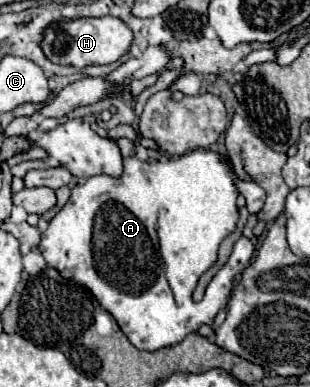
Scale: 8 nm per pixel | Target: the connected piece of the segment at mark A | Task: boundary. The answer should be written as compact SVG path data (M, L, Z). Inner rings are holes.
M200 148L184 156L176 156L172 160L156 162L142 162L134 156L128 156L124 158L124 172L120 178L100 174L72 188L72 196L66 206L50 220L48 228L42 232L38 250L42 252L46 264L50 268L56 268L60 276L88 288L100 302L100 306L106 308L118 320L120 330L138 350L154 352L166 346L174 346L182 342L186 334L196 332L202 324L214 322L214 316L220 308L226 306L230 298L234 276L240 274L252 260L254 244L248 238L240 238L234 244L226 266L222 266L214 280L208 284L203 299L199 302L193 300L192 295L198 278L216 262L220 242L236 230L236 198L240 194L236 180L238 176L236 172L232 172L232 162L226 160L224 154L214 150ZM156 232L160 236L162 258L158 254Z

